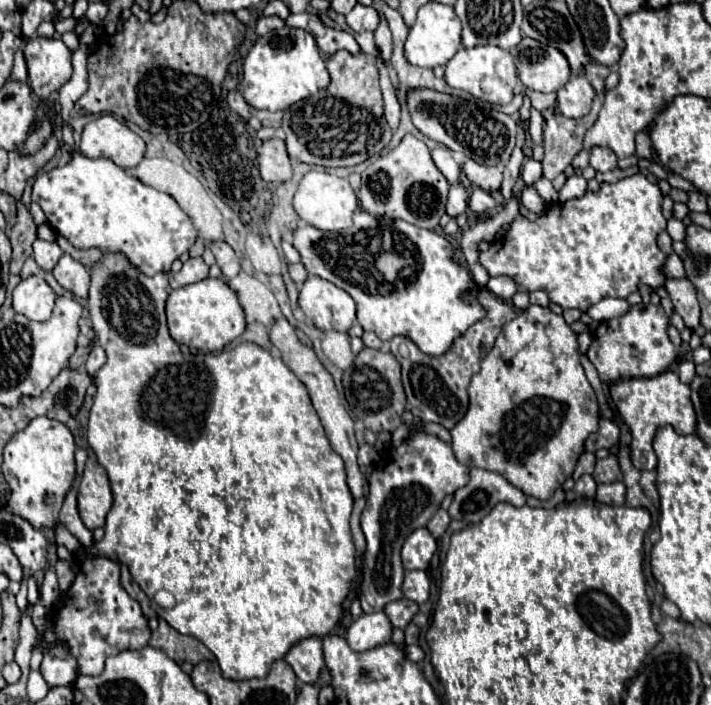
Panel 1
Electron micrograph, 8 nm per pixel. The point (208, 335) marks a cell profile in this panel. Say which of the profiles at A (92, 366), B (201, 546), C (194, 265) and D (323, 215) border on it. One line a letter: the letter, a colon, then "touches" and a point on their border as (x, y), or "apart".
A: apart
B: touches (166, 320)
C: touches (190, 283)
D: apart

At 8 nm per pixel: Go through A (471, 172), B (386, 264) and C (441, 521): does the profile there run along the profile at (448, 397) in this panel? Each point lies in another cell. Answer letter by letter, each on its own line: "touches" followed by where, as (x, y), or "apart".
A: apart
B: touches (455, 338)
C: apart

